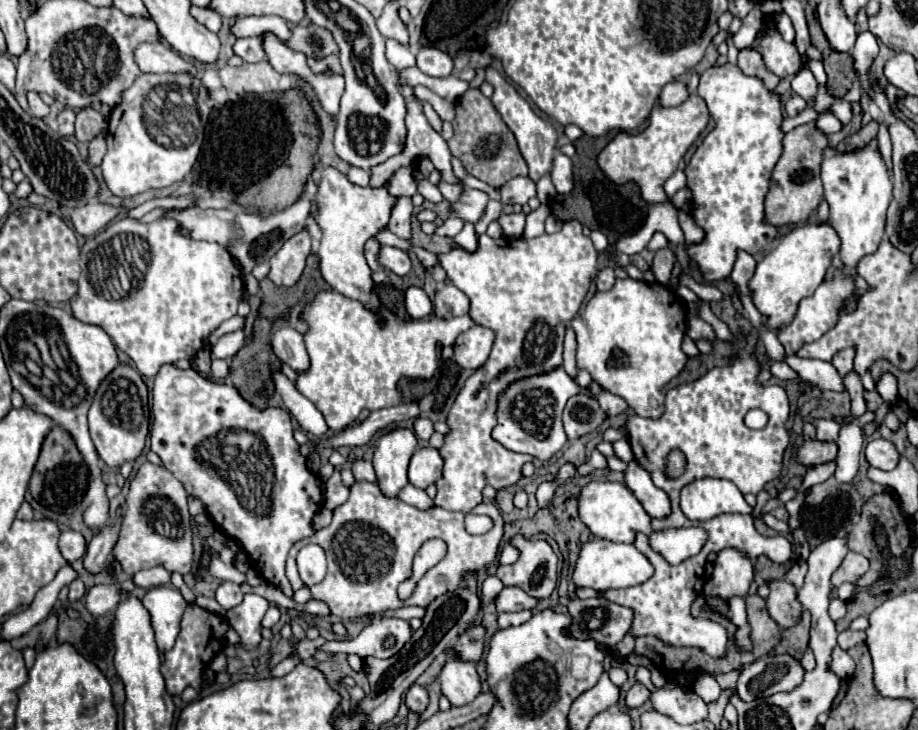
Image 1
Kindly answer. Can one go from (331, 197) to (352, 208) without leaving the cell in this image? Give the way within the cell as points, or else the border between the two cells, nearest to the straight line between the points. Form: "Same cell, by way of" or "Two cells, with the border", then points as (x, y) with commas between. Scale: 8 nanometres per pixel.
Same cell, by way of (339, 208)

